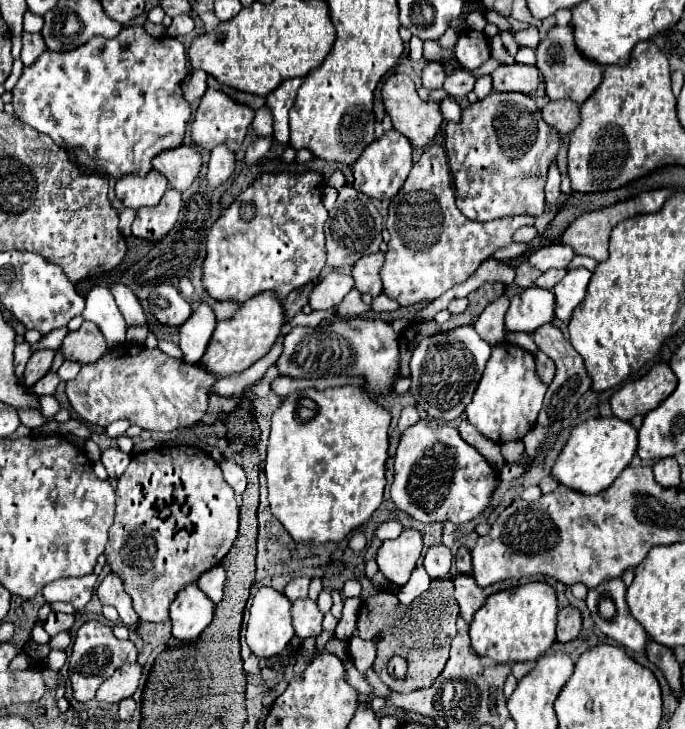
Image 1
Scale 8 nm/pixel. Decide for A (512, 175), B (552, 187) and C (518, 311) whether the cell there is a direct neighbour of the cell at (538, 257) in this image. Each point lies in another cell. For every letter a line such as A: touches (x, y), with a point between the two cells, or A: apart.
A: apart
B: apart
C: apart

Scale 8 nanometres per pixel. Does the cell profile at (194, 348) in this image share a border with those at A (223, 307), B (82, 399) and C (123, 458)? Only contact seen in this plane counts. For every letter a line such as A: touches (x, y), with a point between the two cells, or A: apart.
A: touches (214, 314)
B: touches (188, 362)
C: apart

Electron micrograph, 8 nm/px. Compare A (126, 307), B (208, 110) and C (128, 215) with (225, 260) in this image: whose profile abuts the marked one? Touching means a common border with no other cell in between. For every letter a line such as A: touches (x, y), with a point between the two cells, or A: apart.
A: apart
B: apart
C: apart

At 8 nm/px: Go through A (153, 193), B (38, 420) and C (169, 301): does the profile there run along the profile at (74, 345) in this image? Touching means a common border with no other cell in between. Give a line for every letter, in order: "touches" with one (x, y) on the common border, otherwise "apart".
A: apart
B: apart
C: apart

